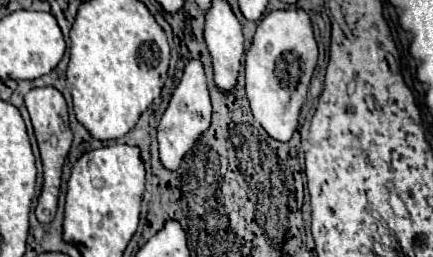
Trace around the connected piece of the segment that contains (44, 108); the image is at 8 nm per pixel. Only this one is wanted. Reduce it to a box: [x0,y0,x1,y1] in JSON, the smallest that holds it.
[24,86,72,222]

